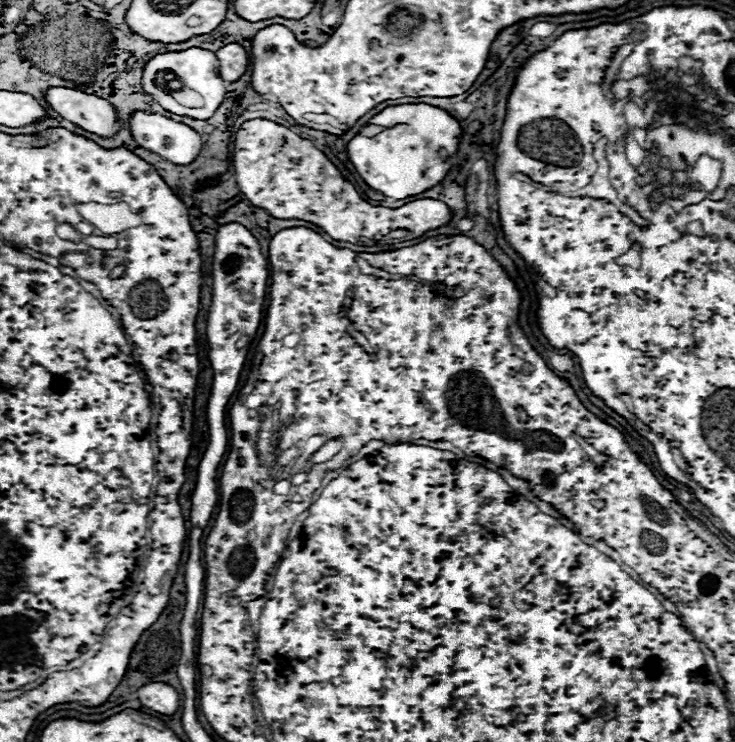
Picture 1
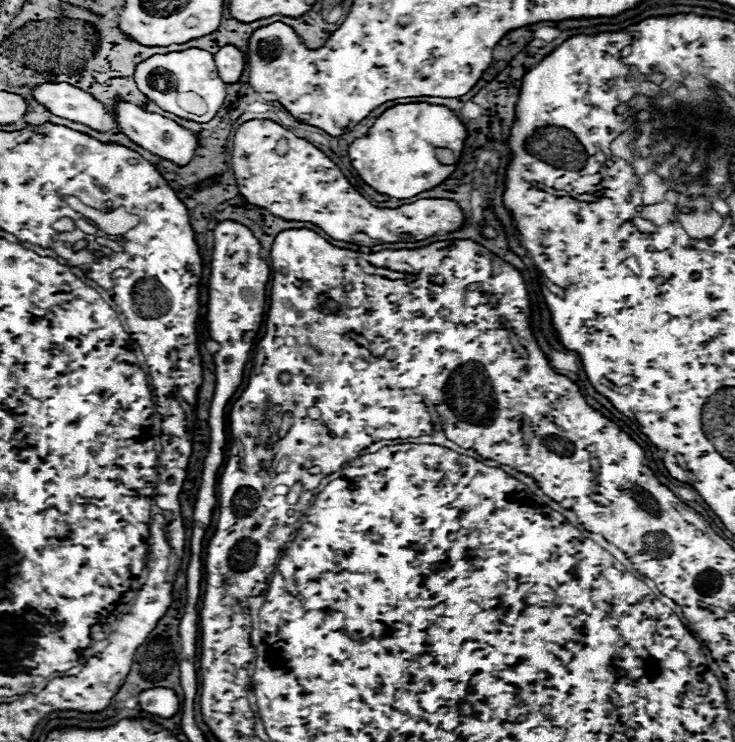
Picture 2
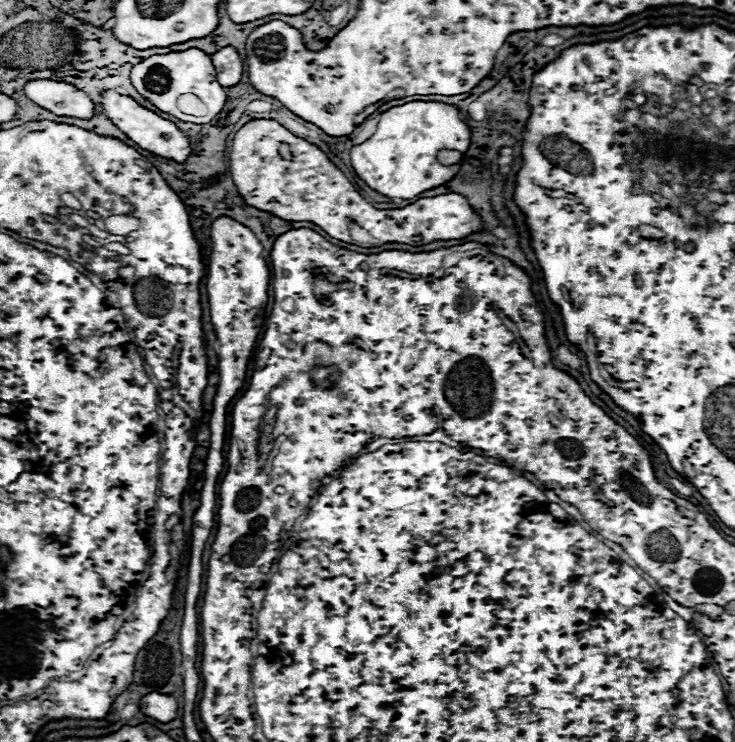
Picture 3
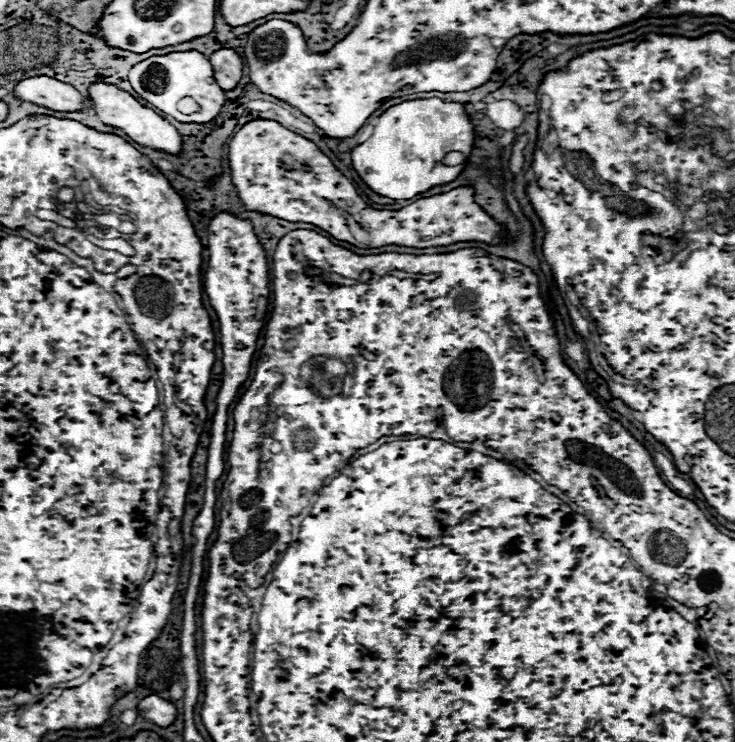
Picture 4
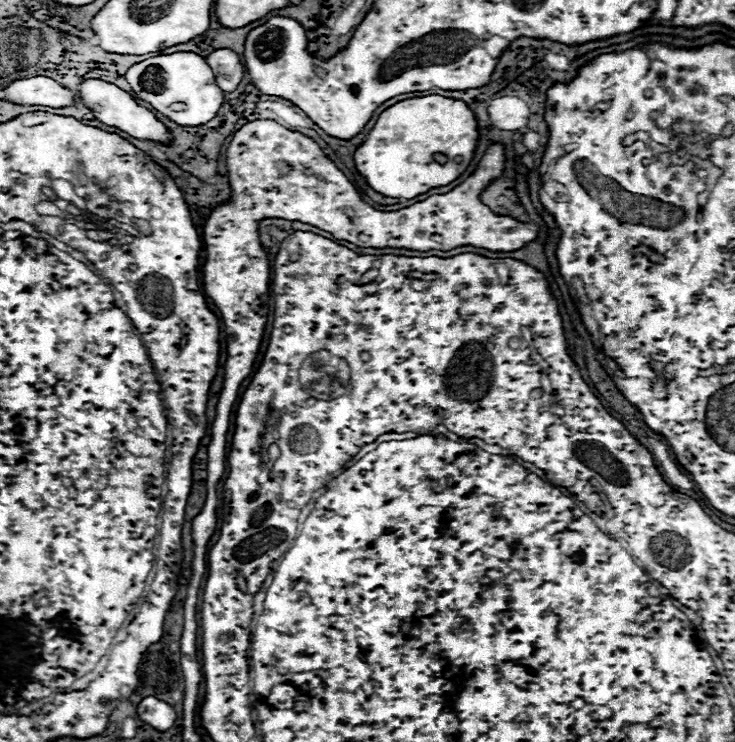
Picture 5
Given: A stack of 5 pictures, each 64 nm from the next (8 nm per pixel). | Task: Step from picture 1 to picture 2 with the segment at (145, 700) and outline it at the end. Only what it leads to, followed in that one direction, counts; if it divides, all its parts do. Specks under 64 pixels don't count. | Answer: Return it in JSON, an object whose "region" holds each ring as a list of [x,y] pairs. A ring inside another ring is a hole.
{"region":[[[168,688],[144,690],[138,696],[138,704],[140,704],[140,708],[144,712],[150,712],[150,714],[160,716],[160,718],[172,718],[178,712],[178,708],[180,708],[176,692],[172,692]]]}

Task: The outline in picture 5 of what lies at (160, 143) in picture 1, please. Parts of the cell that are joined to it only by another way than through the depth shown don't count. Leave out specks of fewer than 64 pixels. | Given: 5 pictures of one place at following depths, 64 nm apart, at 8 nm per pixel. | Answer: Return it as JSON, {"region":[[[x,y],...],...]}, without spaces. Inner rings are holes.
{"region":[[[84,80],[78,88],[78,96],[82,100],[82,104],[86,108],[90,108],[90,112],[102,122],[102,124],[108,124],[108,126],[116,126],[120,130],[124,130],[126,134],[138,138],[138,140],[156,140],[156,142],[168,142],[170,140],[170,132],[166,130],[166,126],[162,122],[158,122],[154,118],[154,114],[142,106],[138,106],[134,102],[134,98],[120,90],[118,86],[110,84],[110,82],[104,82],[104,80]]]}

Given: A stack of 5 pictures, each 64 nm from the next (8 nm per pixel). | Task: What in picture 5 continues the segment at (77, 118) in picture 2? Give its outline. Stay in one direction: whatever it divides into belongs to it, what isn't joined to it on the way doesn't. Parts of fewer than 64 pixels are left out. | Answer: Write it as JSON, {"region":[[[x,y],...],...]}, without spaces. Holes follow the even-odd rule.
{"region":[[[32,76],[32,78],[20,78],[10,82],[4,88],[4,100],[12,104],[24,104],[24,106],[50,106],[50,108],[62,108],[72,104],[74,94],[60,86],[58,82],[46,78],[46,76]]]}

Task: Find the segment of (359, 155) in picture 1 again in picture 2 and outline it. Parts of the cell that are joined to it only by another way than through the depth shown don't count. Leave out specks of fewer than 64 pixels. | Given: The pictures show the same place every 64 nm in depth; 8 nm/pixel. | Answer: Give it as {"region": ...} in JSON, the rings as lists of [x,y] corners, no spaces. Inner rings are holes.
{"region":[[[426,102],[396,104],[388,108],[382,116],[378,116],[370,136],[358,138],[350,144],[348,156],[354,170],[368,186],[390,198],[404,200],[424,190],[430,190],[450,178],[456,166],[436,162],[434,150],[450,148],[456,152],[456,156],[460,156],[464,150],[466,136],[466,126],[460,122],[456,112],[446,106]]]}

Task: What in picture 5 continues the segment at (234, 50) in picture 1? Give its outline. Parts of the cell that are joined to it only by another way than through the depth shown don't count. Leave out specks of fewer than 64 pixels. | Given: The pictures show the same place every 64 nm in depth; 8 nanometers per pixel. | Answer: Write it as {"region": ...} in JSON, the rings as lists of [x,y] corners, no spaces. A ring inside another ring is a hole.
{"region":[[[228,48],[214,50],[206,56],[208,66],[212,66],[212,72],[216,74],[216,84],[224,92],[234,92],[244,76],[244,68],[240,62],[240,56]]]}

